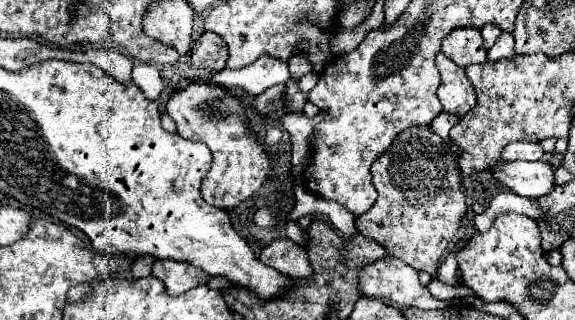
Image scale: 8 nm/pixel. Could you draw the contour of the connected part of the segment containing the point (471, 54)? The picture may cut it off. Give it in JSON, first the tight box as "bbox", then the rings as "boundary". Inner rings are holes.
{"bbox":[443,28,487,68],"boundary":[[[457,28],[443,38],[443,52],[453,58],[453,62],[461,68],[473,62],[485,62],[487,52],[483,48],[483,38],[479,28]]]}

